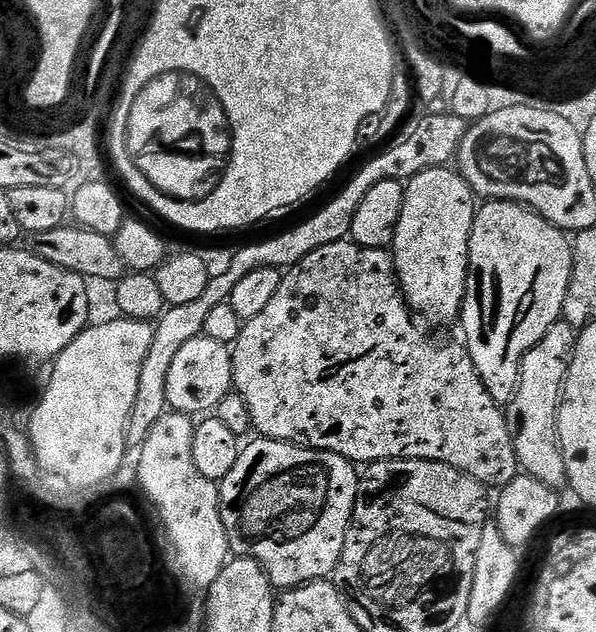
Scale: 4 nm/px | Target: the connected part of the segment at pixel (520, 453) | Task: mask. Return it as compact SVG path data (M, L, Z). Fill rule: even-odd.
M554 323L549 333L545 333L545 337L541 337L541 341L537 341L537 345L529 349L529 353L525 353L519 370L519 388L509 404L509 419L513 424L515 452L520 468L556 493L568 486L557 428L559 401L563 397L563 383L567 380L569 365L573 361L576 338L577 328L572 323Z

